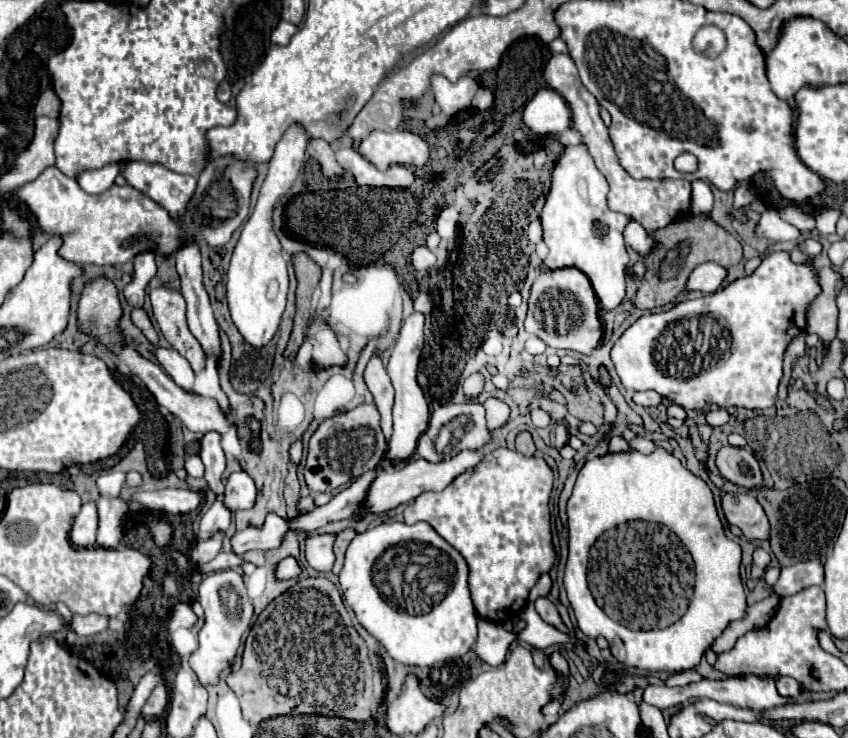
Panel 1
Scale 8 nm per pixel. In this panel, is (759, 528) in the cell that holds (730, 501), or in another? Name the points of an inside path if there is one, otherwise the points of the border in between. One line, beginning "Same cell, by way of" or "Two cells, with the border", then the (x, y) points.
Same cell, by way of (743, 525)

